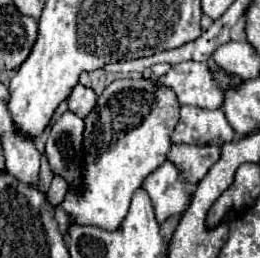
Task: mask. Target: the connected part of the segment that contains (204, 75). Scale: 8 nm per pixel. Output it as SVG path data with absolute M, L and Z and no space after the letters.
M181 62L171 66L165 76L153 78L155 84L167 86L175 92L179 106L197 106L215 110L221 106L221 90L217 88L211 68L201 62Z

